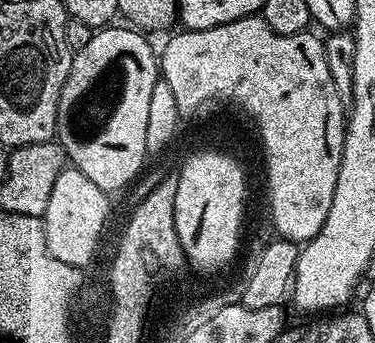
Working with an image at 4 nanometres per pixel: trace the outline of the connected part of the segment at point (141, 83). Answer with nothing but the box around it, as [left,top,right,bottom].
[56,27,160,194]

